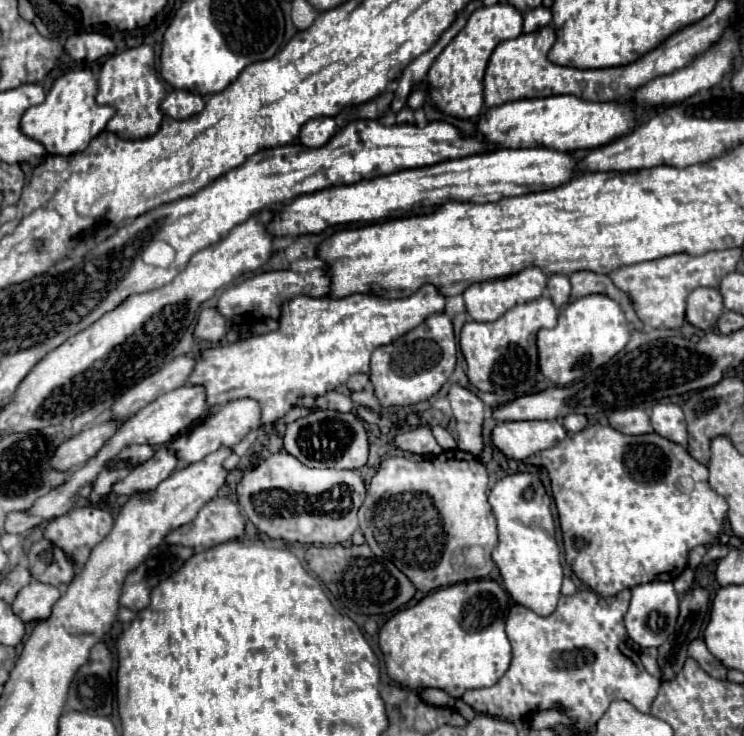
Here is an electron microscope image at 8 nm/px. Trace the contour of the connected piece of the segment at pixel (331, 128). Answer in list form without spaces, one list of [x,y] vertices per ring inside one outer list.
[[[317,117],[307,121],[301,127],[299,139],[305,147],[321,147],[335,135],[335,131],[337,131],[337,125],[333,117]]]

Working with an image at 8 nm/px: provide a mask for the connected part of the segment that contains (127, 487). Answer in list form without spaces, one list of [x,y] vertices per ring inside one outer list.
[[[161,445],[155,449],[155,455],[147,463],[135,467],[123,481],[115,483],[113,493],[131,495],[135,491],[153,491],[177,467],[179,467],[177,453],[167,445]]]

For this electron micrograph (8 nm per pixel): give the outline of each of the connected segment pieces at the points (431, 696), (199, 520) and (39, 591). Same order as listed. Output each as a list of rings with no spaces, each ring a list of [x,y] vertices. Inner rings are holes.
[[[425,689],[421,693],[421,697],[423,697],[423,701],[427,701],[431,705],[437,705],[437,707],[443,707],[443,705],[453,707],[455,705],[455,699],[451,695],[447,695],[445,691],[441,691],[441,689]]]
[[[215,497],[199,511],[191,523],[171,531],[165,541],[171,545],[207,549],[225,541],[241,539],[243,535],[245,517],[239,505],[229,497]]]
[[[33,581],[19,591],[11,607],[13,607],[13,613],[17,613],[17,617],[21,617],[25,623],[47,619],[51,615],[51,607],[59,597],[61,597],[61,591],[57,587]]]

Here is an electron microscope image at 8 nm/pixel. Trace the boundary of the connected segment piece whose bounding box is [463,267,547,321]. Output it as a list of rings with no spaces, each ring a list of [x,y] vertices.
[[[527,267],[523,271],[519,271],[513,277],[501,279],[501,281],[493,281],[493,283],[473,283],[465,289],[463,299],[465,299],[465,307],[467,313],[475,319],[475,321],[497,321],[501,315],[505,315],[511,307],[521,305],[521,303],[529,303],[533,299],[539,299],[545,291],[547,285],[547,275],[537,269],[537,267]]]

